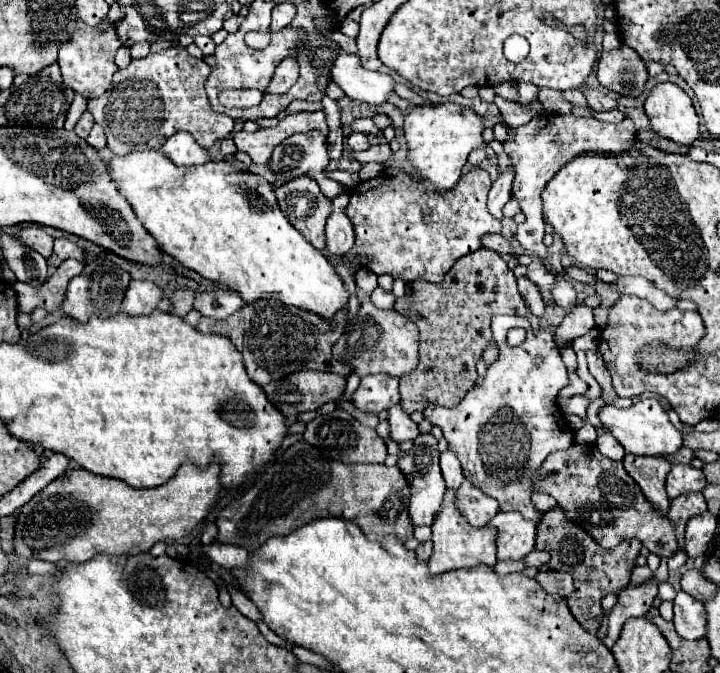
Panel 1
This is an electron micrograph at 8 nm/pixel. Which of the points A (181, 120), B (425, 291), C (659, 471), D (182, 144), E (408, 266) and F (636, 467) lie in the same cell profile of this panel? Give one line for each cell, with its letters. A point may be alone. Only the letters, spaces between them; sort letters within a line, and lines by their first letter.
A
B
C F
D
E

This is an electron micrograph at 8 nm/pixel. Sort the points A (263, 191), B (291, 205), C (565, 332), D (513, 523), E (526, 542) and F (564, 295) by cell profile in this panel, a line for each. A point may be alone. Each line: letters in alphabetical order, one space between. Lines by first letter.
A
B
C
D E
F

